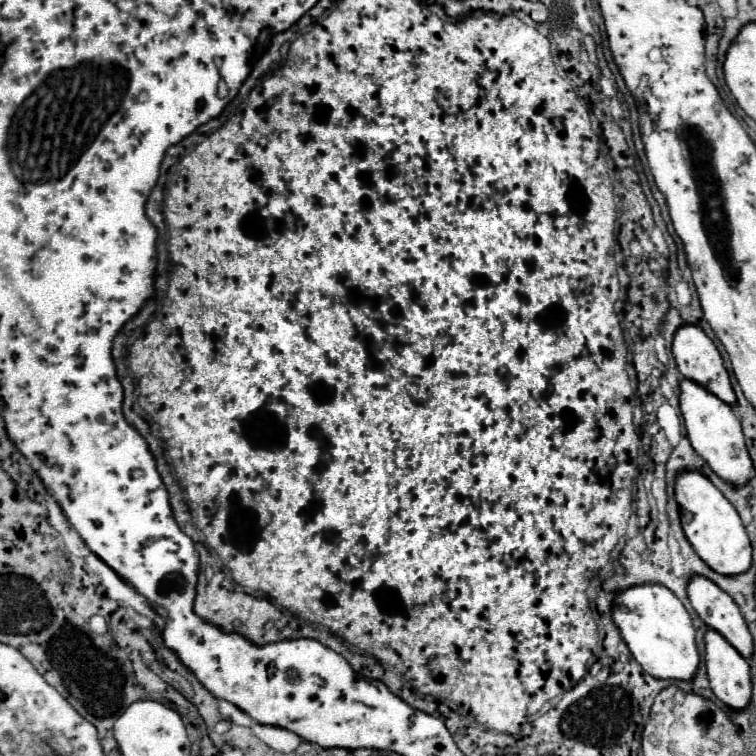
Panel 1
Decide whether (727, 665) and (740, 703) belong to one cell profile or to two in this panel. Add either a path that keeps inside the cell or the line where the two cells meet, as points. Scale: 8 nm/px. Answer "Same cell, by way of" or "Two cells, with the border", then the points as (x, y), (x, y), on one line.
Same cell, by way of (738, 701)

